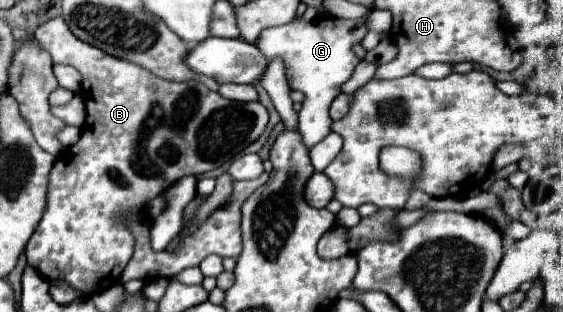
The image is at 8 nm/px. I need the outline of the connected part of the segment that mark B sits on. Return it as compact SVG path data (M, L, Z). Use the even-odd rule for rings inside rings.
M61 16L43 22L35 30L35 38L45 46L45 50L51 52L53 62L69 64L81 72L81 96L85 98L87 120L79 142L63 148L57 156L49 176L47 208L25 248L25 256L27 264L43 274L47 282L63 280L77 292L93 296L119 282L121 272L133 254L131 232L119 222L117 216L145 206L181 176L199 176L229 162L265 132L269 114L259 102L231 102L221 94L207 90L201 82L163 82L141 66L111 58L109 54L103 54L103 50L75 38ZM157 96L167 102L167 108L155 108Z

